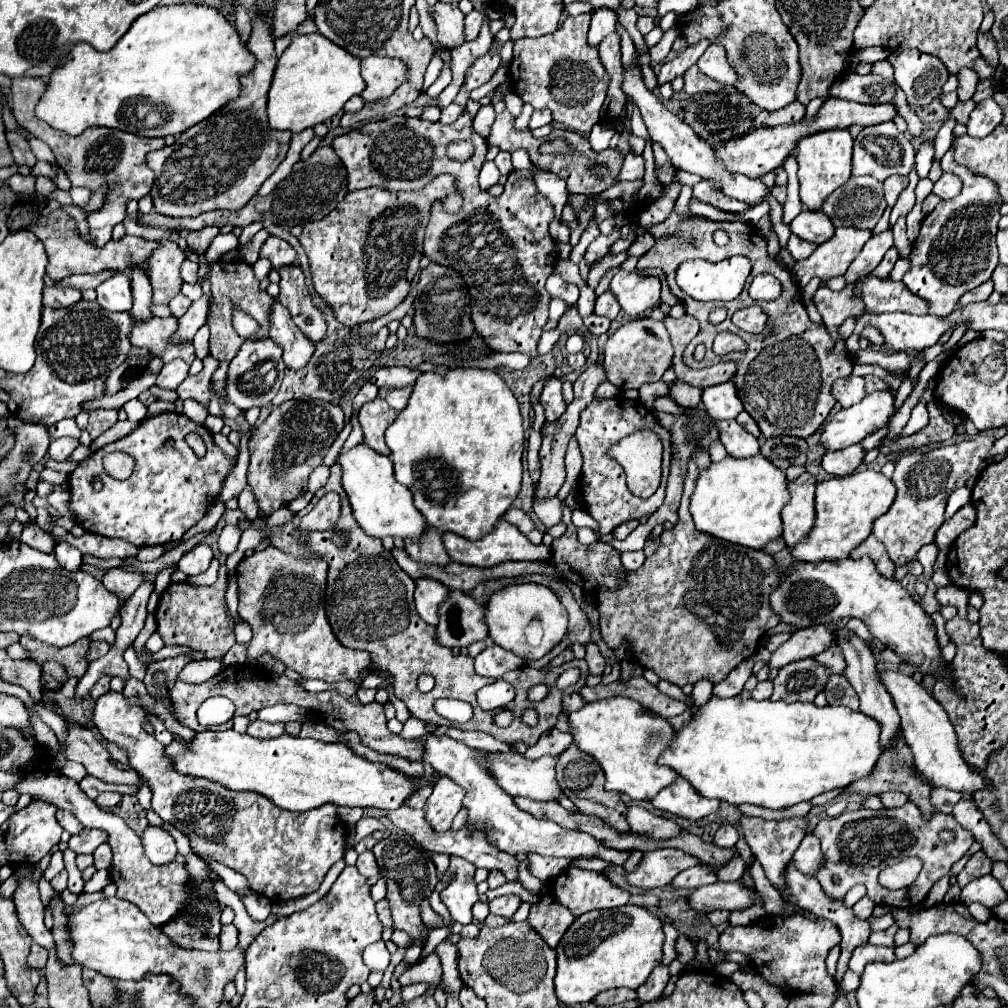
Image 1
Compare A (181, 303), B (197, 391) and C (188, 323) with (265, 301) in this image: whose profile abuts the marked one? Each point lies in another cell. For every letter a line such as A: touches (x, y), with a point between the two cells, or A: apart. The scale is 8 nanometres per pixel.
A: apart
B: touches (214, 357)
C: touches (210, 283)

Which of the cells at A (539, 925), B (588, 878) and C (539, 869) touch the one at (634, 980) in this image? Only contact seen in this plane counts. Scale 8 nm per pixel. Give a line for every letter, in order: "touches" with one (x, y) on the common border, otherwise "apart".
A: touches (564, 933)
B: touches (601, 908)
C: apart

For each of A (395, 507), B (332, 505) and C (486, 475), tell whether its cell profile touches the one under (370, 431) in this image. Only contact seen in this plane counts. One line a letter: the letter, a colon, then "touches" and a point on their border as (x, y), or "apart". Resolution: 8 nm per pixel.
A: touches (374, 449)
B: apart
C: touches (384, 435)

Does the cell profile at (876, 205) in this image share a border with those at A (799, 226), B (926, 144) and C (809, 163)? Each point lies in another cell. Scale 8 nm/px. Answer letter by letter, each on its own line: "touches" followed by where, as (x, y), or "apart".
A: touches (828, 218)
B: apart
C: touches (833, 191)

